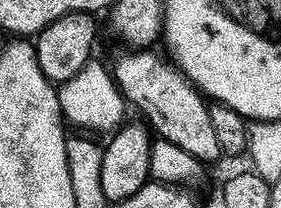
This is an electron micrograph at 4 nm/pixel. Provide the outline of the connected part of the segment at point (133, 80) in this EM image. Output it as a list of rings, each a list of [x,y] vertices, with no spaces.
[[[135,49],[131,55],[123,55],[113,66],[115,82],[118,84],[123,97],[132,108],[143,111],[143,115],[148,119],[146,122],[153,128],[154,134],[161,139],[173,141],[177,149],[185,149],[185,153],[193,153],[204,165],[211,165],[215,158],[220,158],[221,152],[217,141],[216,130],[213,129],[213,120],[210,117],[211,107],[208,100],[204,98],[198,87],[175,66],[174,62],[162,59],[155,52],[155,49]]]

